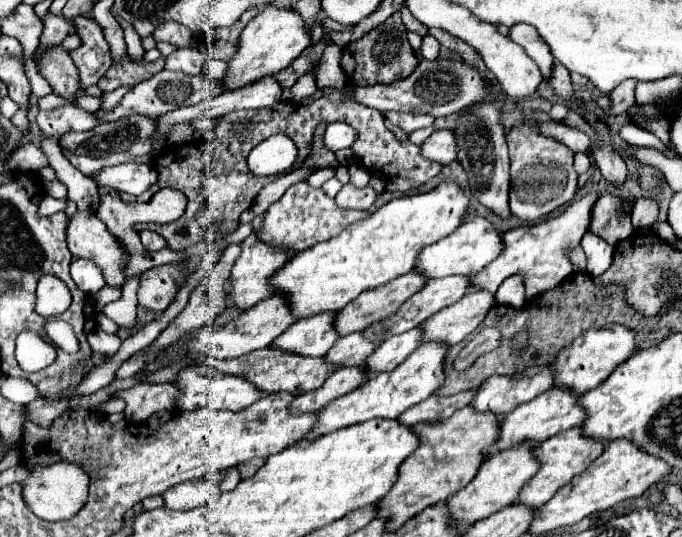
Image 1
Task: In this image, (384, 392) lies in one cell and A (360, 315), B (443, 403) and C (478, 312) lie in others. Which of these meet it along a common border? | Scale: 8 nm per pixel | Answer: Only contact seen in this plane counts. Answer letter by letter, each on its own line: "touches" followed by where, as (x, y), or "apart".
A: apart
B: touches (415, 403)
C: touches (438, 341)

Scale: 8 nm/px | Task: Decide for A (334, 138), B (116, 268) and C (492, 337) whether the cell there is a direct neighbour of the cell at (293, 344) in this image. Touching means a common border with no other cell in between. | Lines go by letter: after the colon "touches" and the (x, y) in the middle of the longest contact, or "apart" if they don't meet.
A: apart
B: apart
C: apart

